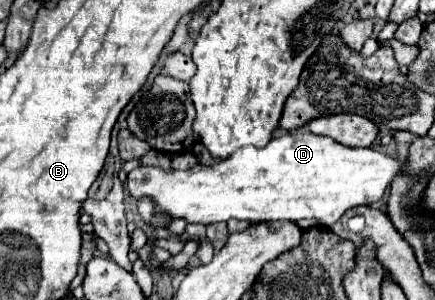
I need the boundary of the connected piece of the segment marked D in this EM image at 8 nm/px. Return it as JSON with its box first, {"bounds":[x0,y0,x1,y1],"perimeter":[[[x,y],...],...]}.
{"bounds":[127,130,401,228],"perimeter":[[[293,130],[293,132],[287,132],[283,136],[277,136],[273,138],[265,148],[255,148],[255,146],[245,146],[241,150],[235,150],[227,160],[221,160],[221,162],[215,162],[211,166],[193,166],[189,170],[161,170],[161,168],[153,168],[153,166],[139,166],[135,170],[131,170],[127,174],[127,190],[129,194],[135,198],[135,200],[141,200],[141,198],[149,198],[153,202],[153,216],[151,216],[151,226],[155,228],[165,228],[169,226],[171,220],[185,220],[185,222],[199,222],[199,224],[215,224],[215,222],[227,222],[231,218],[237,218],[237,220],[249,220],[251,224],[255,222],[269,222],[269,220],[301,220],[301,218],[313,218],[317,220],[321,226],[331,226],[335,224],[349,208],[355,208],[355,206],[361,206],[361,204],[373,204],[377,202],[383,192],[391,186],[393,178],[397,176],[397,172],[401,172],[401,162],[395,160],[393,156],[387,156],[387,154],[381,154],[373,148],[345,148],[343,144],[327,138],[327,136],[317,136],[317,134],[311,134],[309,130]]]}

